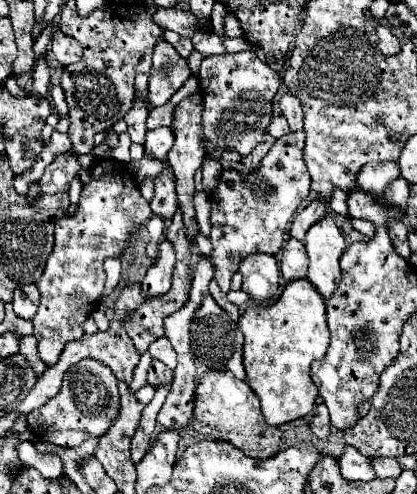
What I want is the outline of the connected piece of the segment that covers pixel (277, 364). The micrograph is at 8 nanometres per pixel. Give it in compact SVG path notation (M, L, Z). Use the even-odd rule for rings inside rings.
M308 279L290 281L274 305L248 307L238 327L244 333L246 381L262 403L266 423L278 427L308 415L318 397L318 389L310 377L310 365L326 355L330 343L322 295L318 295Z

